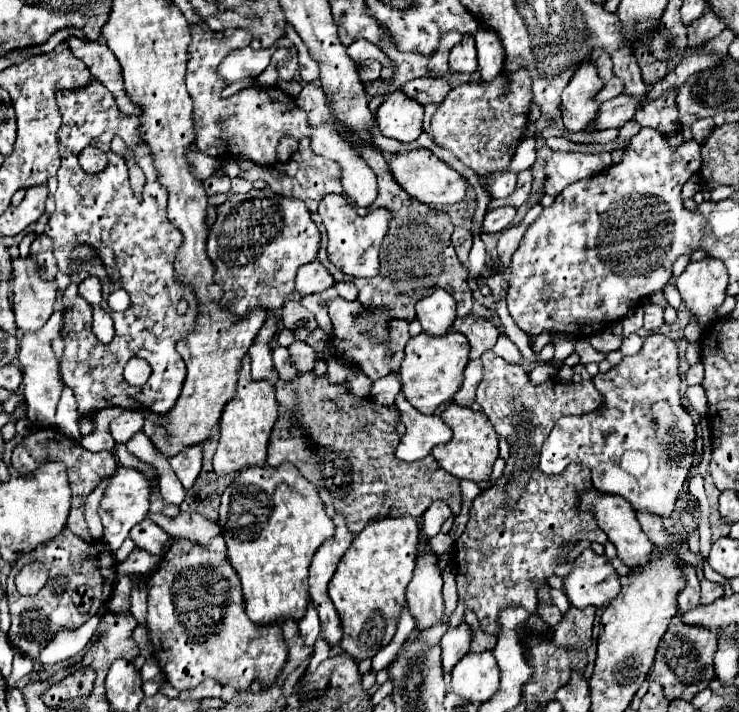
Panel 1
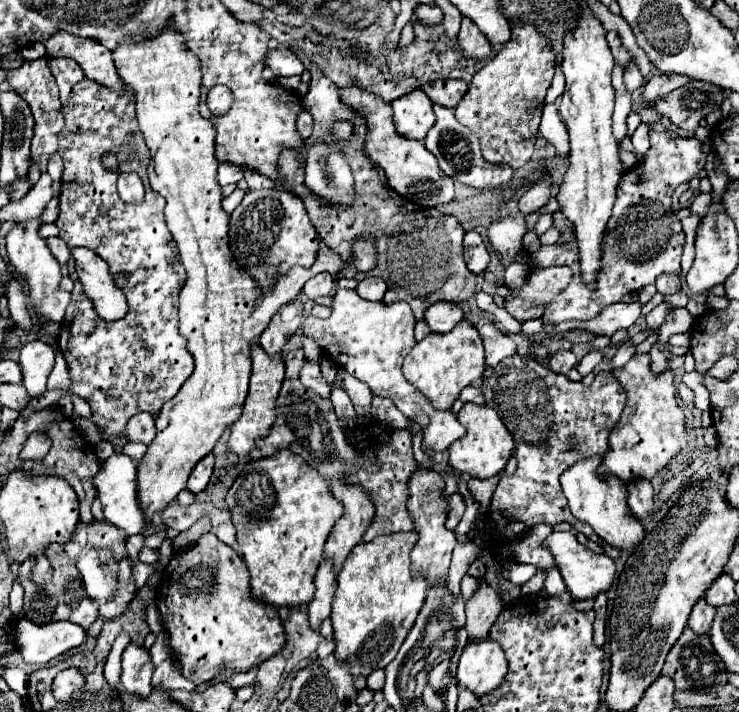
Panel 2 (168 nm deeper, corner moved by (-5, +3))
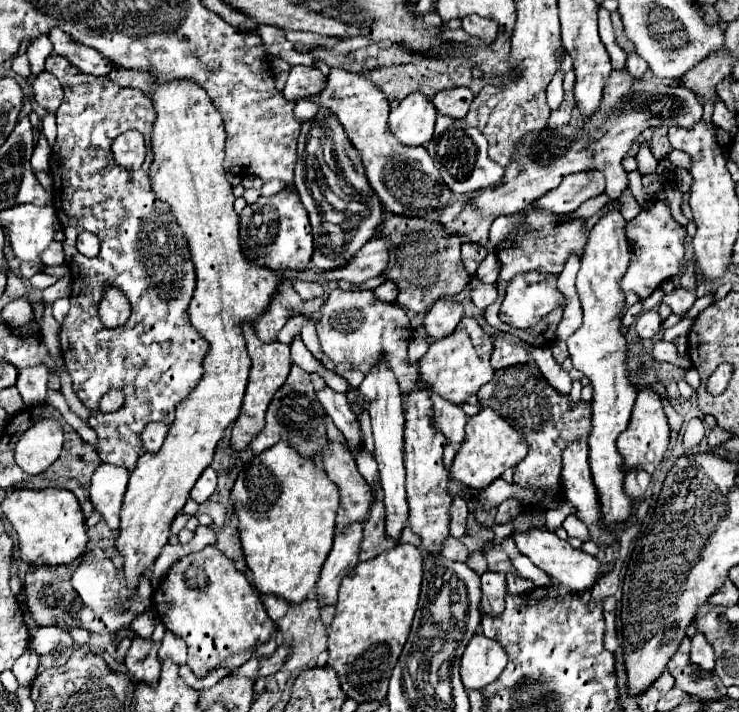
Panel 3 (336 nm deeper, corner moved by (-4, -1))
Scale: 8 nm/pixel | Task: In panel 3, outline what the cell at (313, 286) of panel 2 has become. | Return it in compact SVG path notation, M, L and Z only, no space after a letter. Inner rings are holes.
M294 281L292 287L298 291L298 295L302 299L314 299L314 297L322 297L324 295L322 285L312 283L312 281Z

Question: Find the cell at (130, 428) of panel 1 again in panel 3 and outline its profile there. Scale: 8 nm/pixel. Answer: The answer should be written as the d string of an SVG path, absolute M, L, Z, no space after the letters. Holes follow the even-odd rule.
M148 423L144 433L142 433L142 441L144 441L146 451L150 451L150 453L158 451L162 447L164 439L166 439L166 431L168 429L170 427L166 423Z

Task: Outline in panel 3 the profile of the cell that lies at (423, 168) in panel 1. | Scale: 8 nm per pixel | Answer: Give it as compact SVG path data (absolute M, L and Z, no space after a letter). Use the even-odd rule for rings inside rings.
M330 69L328 87L320 93L320 105L336 113L348 139L360 151L368 181L382 199L386 211L402 217L434 219L434 215L450 203L452 191L444 181L438 181L440 175L428 151L424 147L408 149L390 133L388 99L367 77L344 69Z

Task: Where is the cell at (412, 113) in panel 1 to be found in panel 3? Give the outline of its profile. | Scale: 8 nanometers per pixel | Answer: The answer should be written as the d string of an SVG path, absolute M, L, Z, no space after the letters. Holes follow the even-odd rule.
M408 95L398 107L390 111L390 131L404 145L426 147L432 139L436 123L436 109L426 95Z

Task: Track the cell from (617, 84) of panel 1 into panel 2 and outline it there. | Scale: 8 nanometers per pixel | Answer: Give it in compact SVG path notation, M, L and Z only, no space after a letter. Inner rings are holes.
M631 63L631 65L625 69L623 81L625 81L625 89L627 89L629 93L633 93L637 87L643 85L643 75L641 75L639 69L635 67L635 63Z

